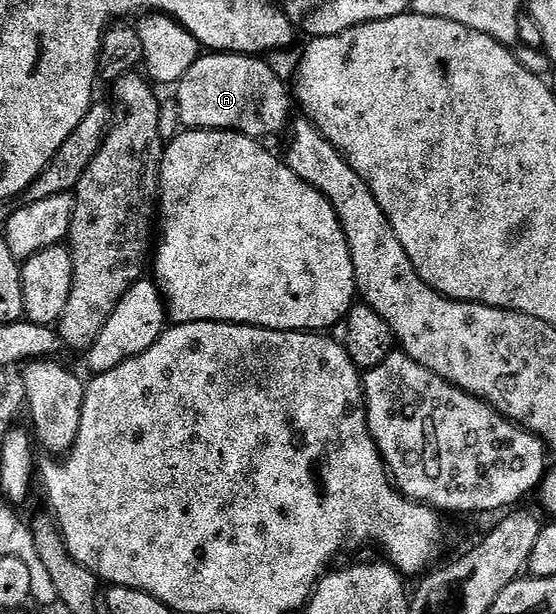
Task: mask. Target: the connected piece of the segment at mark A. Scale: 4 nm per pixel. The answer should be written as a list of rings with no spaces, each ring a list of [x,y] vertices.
[[[203,53],[176,83],[177,90],[180,120],[186,130],[233,130],[266,140],[269,134],[285,131],[292,118],[292,94],[287,83],[258,56]]]

